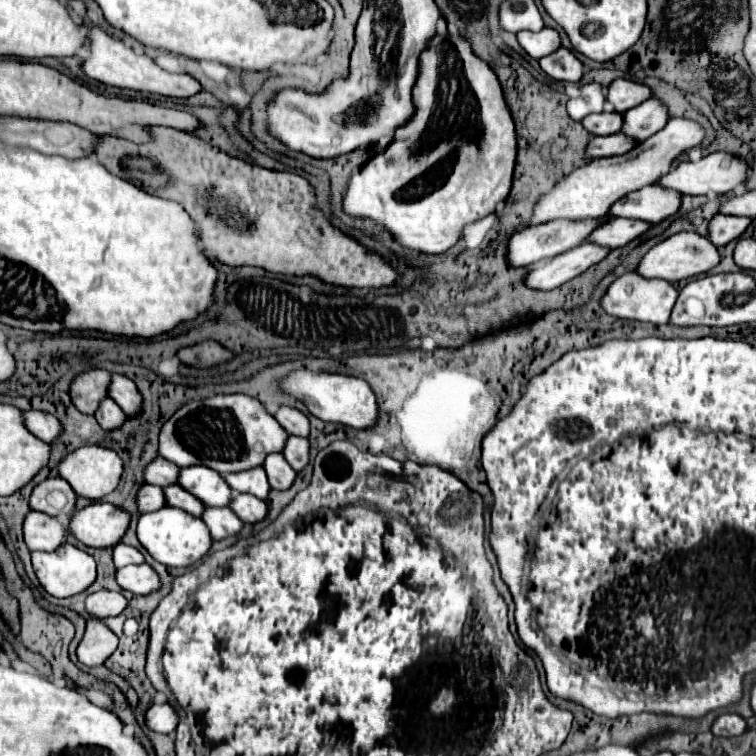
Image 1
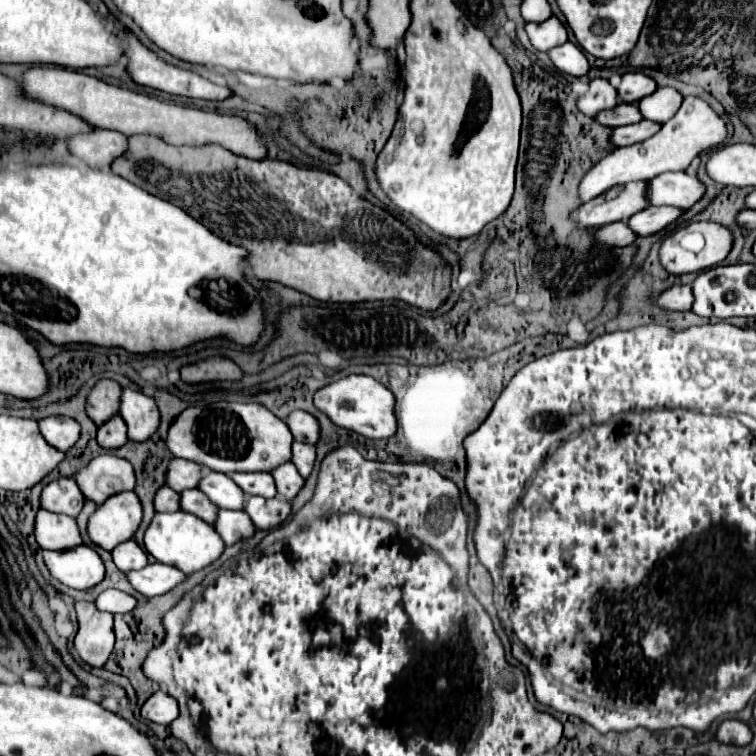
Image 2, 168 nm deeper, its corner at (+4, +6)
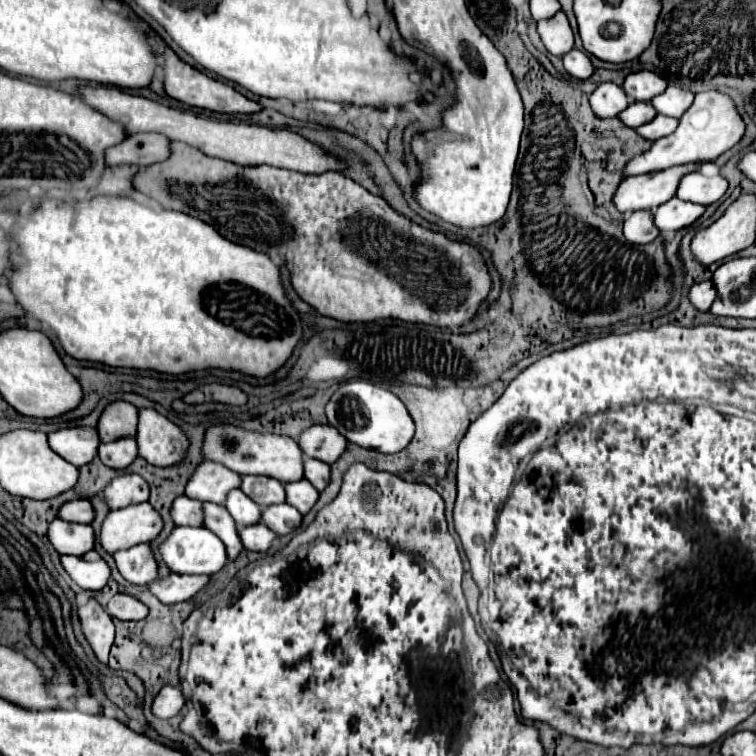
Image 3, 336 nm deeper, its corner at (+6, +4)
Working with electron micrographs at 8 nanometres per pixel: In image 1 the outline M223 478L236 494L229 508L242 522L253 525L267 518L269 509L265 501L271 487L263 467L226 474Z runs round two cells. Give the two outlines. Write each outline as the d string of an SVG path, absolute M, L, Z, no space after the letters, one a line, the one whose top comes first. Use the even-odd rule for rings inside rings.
M263 467L226 474L223 478L235 494L252 494L252 496L266 501L271 491L270 483Z
M237 493L229 508L242 520L242 522L253 525L262 522L268 516L268 503L256 498L252 494Z

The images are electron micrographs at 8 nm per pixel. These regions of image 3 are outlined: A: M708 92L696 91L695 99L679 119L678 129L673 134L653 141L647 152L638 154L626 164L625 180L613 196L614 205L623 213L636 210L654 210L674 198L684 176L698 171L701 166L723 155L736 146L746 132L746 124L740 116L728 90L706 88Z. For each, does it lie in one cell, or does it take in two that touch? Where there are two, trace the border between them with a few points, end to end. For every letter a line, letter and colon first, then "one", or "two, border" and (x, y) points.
A: two, border (703, 163), (701, 161), (692, 161), (670, 165), (661, 170), (627, 175), (625, 177)

